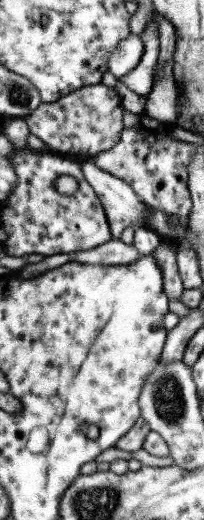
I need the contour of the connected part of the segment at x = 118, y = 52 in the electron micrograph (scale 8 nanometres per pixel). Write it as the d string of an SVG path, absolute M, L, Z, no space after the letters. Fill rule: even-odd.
M129 33L125 39L119 41L107 57L107 72L111 72L116 79L127 74L139 62L143 55L143 42L140 35Z

